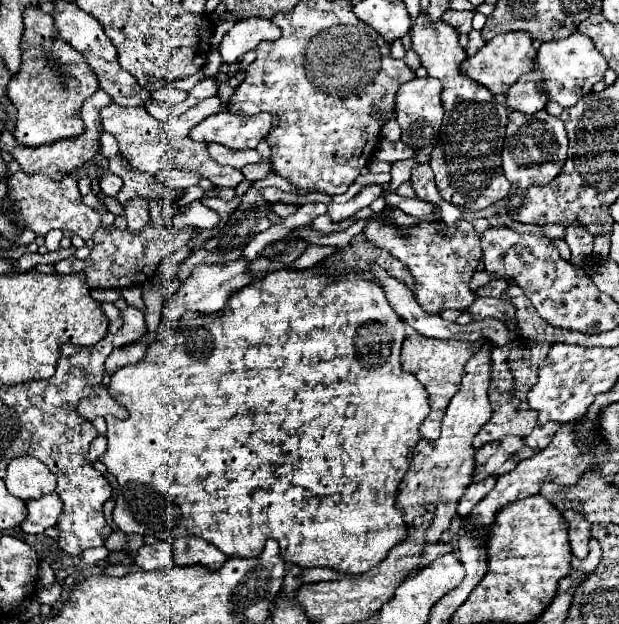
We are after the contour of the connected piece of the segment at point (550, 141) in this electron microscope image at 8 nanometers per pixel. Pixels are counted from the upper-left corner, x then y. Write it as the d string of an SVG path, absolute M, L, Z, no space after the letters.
M540 110L534 114L512 112L508 116L504 150L502 150L502 172L510 182L520 186L520 192L532 184L550 184L562 170L566 162L568 136L564 122L548 112Z

